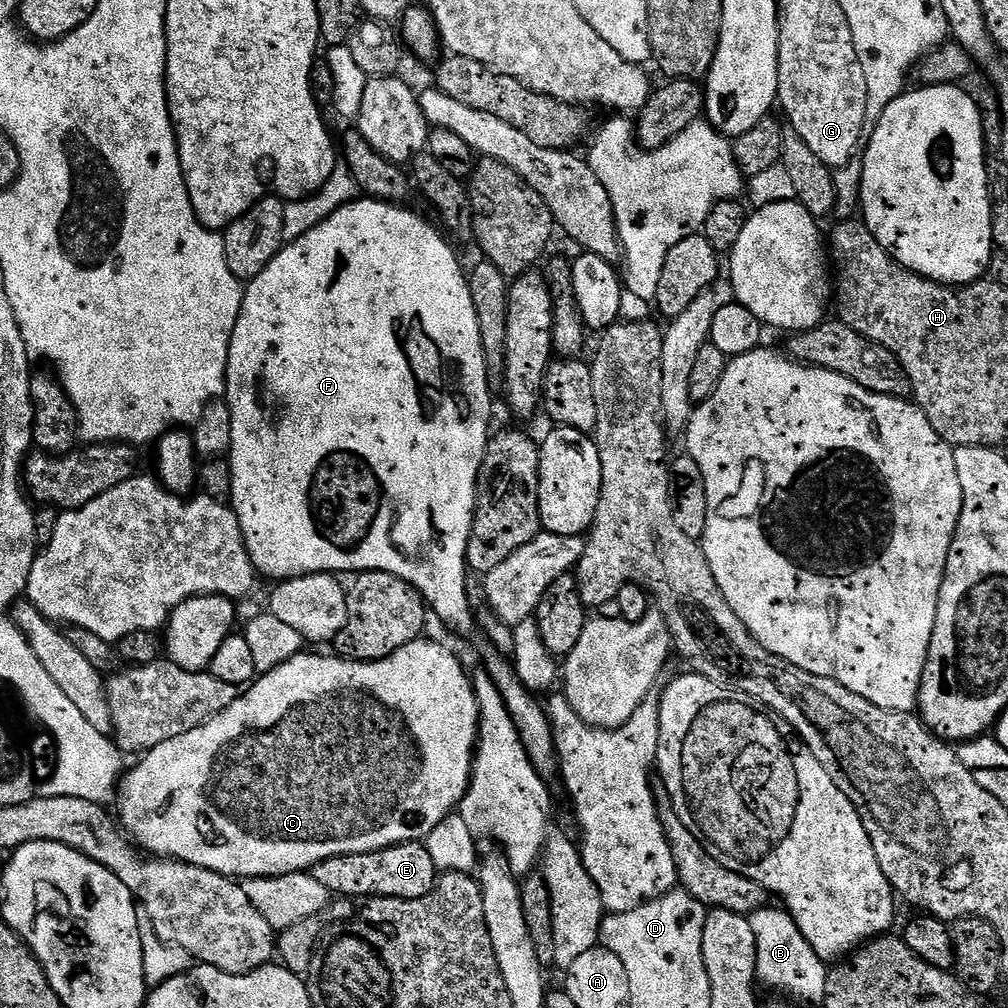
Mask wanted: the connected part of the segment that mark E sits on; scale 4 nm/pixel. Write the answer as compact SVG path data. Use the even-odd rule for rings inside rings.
M408 840L405 844L395 844L382 850L374 850L366 854L346 854L326 858L311 869L314 878L326 886L326 890L336 898L402 898L413 900L422 898L434 890L438 879L438 869L434 866L434 858L430 858L427 843L419 840Z

